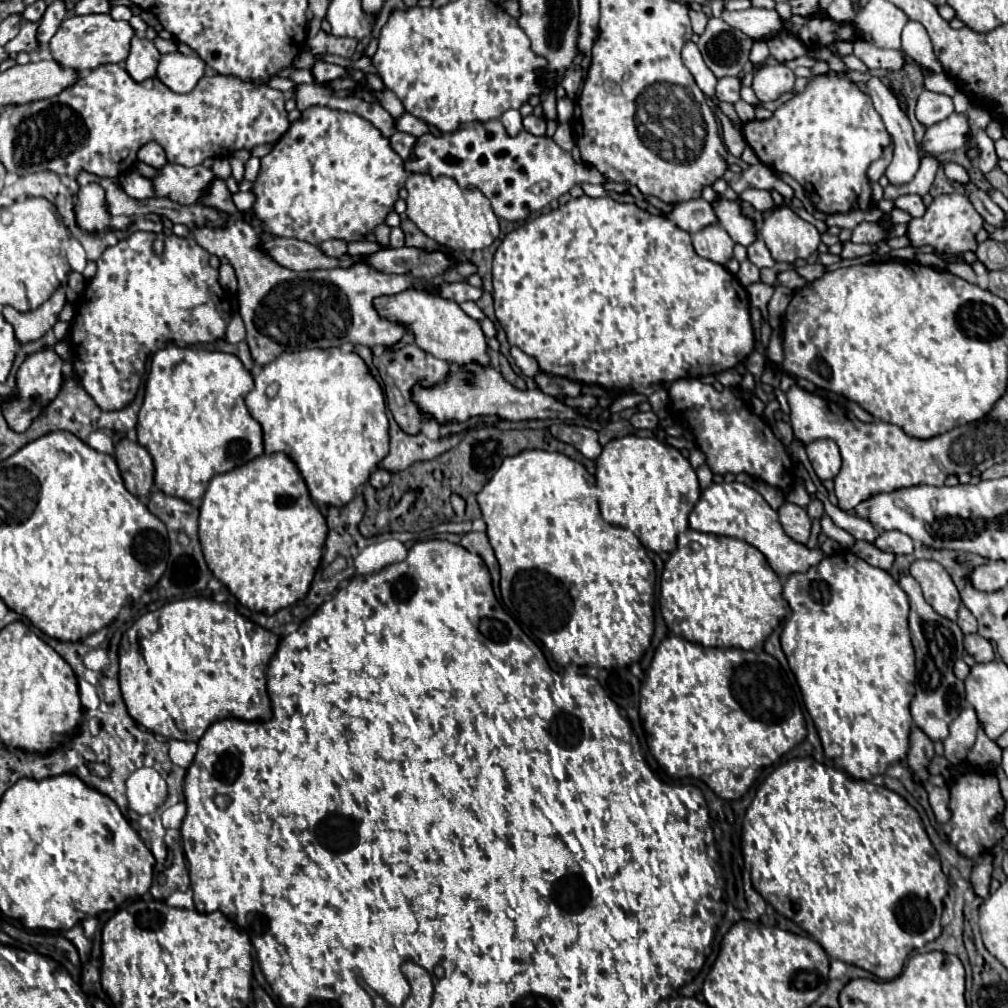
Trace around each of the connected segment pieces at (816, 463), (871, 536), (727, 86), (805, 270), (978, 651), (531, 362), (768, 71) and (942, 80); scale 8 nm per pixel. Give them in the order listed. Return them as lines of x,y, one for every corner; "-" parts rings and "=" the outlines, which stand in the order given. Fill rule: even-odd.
817,439
807,445
807,457
819,479
833,479
841,469
839,447
831,439
=
821,492
815,494
816,498
823,501
824,511
833,519
833,523
841,529
845,529
847,533
851,533
857,541
867,541
867,543
875,543
875,539
881,535
881,531
875,527
875,523
871,523
869,519
861,519
861,517
853,517
847,515
845,511
841,511
839,507
831,505
826,495
=
721,77
717,81
717,99
727,101
727,103
737,103
739,89
741,89
741,83
737,77
=
807,263
805,267
795,267
795,271
797,271
801,277
805,277
807,281
813,281
813,279
821,277
823,267
821,267
821,265
817,265
817,263
=
967,635
965,637
965,649
969,655
973,655
973,659
977,663
991,663
995,659
991,643
981,635
=
511,349
511,355
513,355
515,363
519,365
519,369
523,371
523,375
527,375
527,377
535,377
537,373
541,373
541,371
539,371
539,363
535,363
535,359
531,359
529,355
525,355
523,351
519,351
519,349
=
767,65
761,67
753,77
755,95
765,101
775,101
785,91
793,89
795,75
787,65
=
923,67
923,79
925,79
925,89
935,91
935,93
945,93
945,95
955,95
957,87
955,83
951,83
951,79
947,79
947,75
929,75
929,69

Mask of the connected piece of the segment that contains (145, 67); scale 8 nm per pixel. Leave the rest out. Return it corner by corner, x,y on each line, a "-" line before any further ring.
133,37
131,53
125,61
125,69
133,81
143,83
145,79
155,77
155,67
159,65
159,59
161,59
161,53
153,45
153,41

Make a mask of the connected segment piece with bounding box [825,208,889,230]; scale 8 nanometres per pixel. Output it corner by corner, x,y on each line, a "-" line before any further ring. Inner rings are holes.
874,208
870,212
855,210
844,214
837,213
833,215
828,215
825,223
828,227
838,226
841,229
847,228
853,230
859,223
863,221
878,222
878,220
881,218
881,215
884,214
889,213
885,213
879,208

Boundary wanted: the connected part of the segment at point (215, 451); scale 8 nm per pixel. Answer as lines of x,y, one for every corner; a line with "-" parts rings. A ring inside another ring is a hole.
167,345
153,355
151,371
145,383
145,399
139,409
137,437
155,461
157,489
161,489
165,495
195,501
203,497
213,475
231,471
263,455
261,427
245,407
245,395
251,391
251,387
251,373
243,367
239,357
231,353

